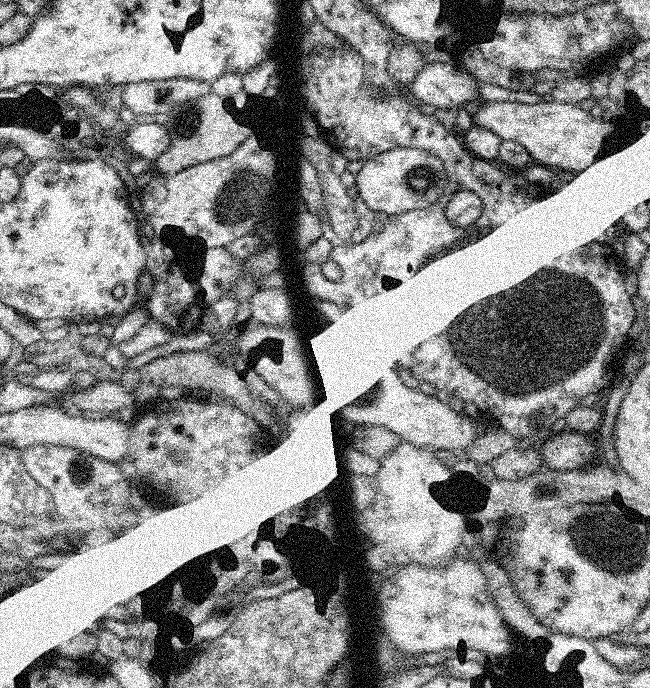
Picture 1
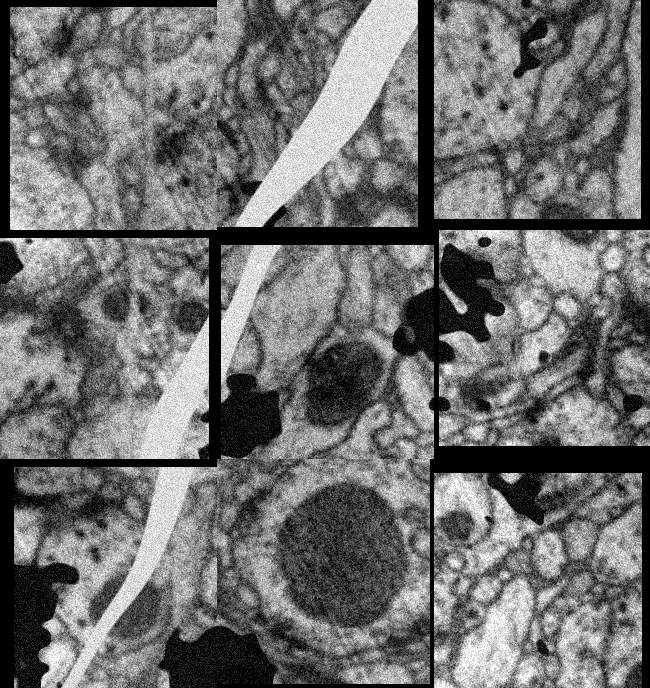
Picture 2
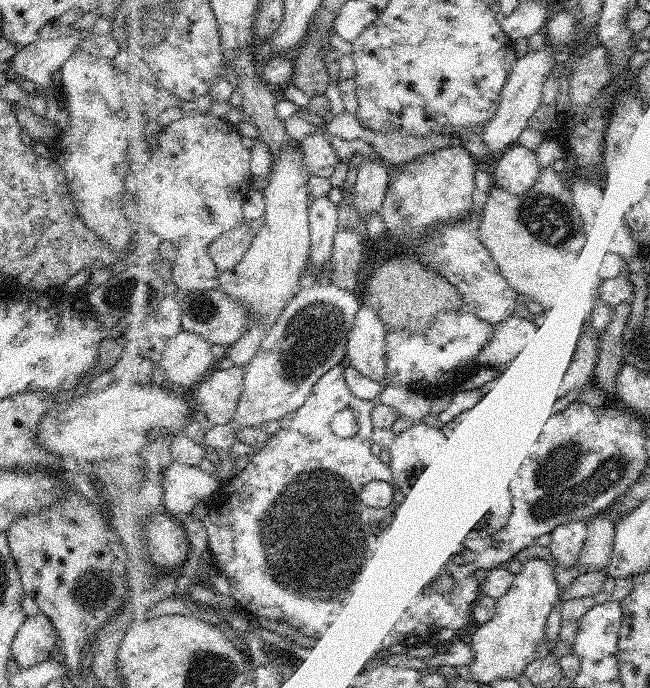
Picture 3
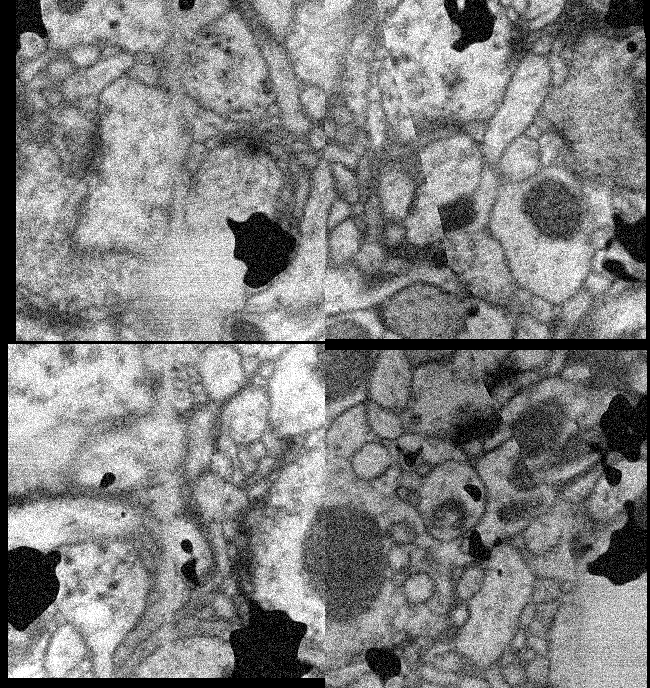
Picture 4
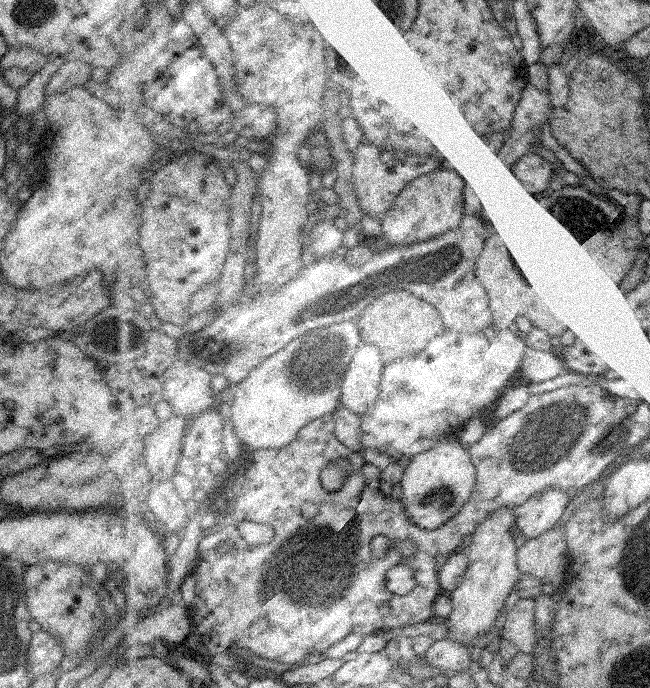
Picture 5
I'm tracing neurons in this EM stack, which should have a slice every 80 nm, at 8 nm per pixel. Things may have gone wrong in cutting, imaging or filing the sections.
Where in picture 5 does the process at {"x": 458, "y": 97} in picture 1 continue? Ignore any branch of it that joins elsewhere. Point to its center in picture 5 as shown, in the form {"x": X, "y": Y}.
{"x": 547, "y": 511}

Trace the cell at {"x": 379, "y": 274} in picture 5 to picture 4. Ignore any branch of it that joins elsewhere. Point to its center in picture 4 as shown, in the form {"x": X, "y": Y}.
{"x": 460, "y": 238}

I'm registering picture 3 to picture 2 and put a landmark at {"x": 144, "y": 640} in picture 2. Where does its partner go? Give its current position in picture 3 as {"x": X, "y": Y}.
{"x": 107, "y": 618}

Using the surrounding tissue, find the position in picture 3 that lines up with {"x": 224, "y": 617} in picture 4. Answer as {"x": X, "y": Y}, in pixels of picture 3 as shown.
{"x": 194, "y": 600}

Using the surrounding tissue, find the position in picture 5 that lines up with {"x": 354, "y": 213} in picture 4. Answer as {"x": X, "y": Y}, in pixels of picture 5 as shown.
{"x": 333, "y": 223}

